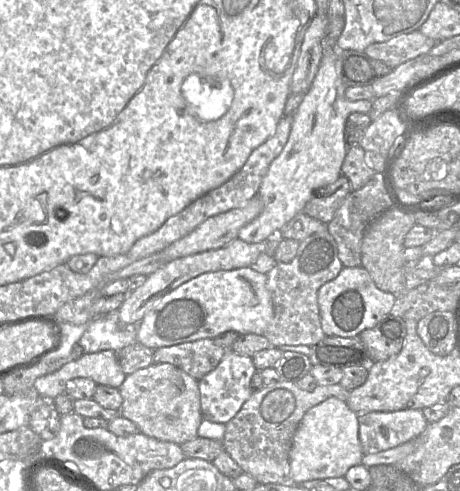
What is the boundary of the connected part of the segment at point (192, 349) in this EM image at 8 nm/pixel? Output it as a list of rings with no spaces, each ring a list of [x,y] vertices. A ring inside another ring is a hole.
[[[204,338],[157,348],[153,353],[153,361],[170,363],[200,380],[216,368],[228,350],[231,349],[216,344],[214,339]]]

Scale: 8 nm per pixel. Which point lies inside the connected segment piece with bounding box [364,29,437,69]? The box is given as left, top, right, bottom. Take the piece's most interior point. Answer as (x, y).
(399, 49)

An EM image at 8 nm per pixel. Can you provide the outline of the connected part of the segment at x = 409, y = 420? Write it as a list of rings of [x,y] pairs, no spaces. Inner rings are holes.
[[[415,409],[358,414],[358,423],[364,454],[388,450],[415,439],[428,425],[421,410]]]

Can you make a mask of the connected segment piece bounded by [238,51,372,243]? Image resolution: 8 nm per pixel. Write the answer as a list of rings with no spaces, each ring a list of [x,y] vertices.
[[[336,52],[323,53],[318,71],[309,90],[292,117],[288,140],[281,153],[271,162],[258,190],[262,201],[261,213],[243,226],[238,238],[247,243],[264,242],[296,214],[303,212],[312,194],[319,188],[335,182],[341,175],[341,166],[348,147],[345,141],[345,123],[352,113],[368,114],[370,100],[350,101],[345,97],[346,86],[339,78],[335,62]]]

